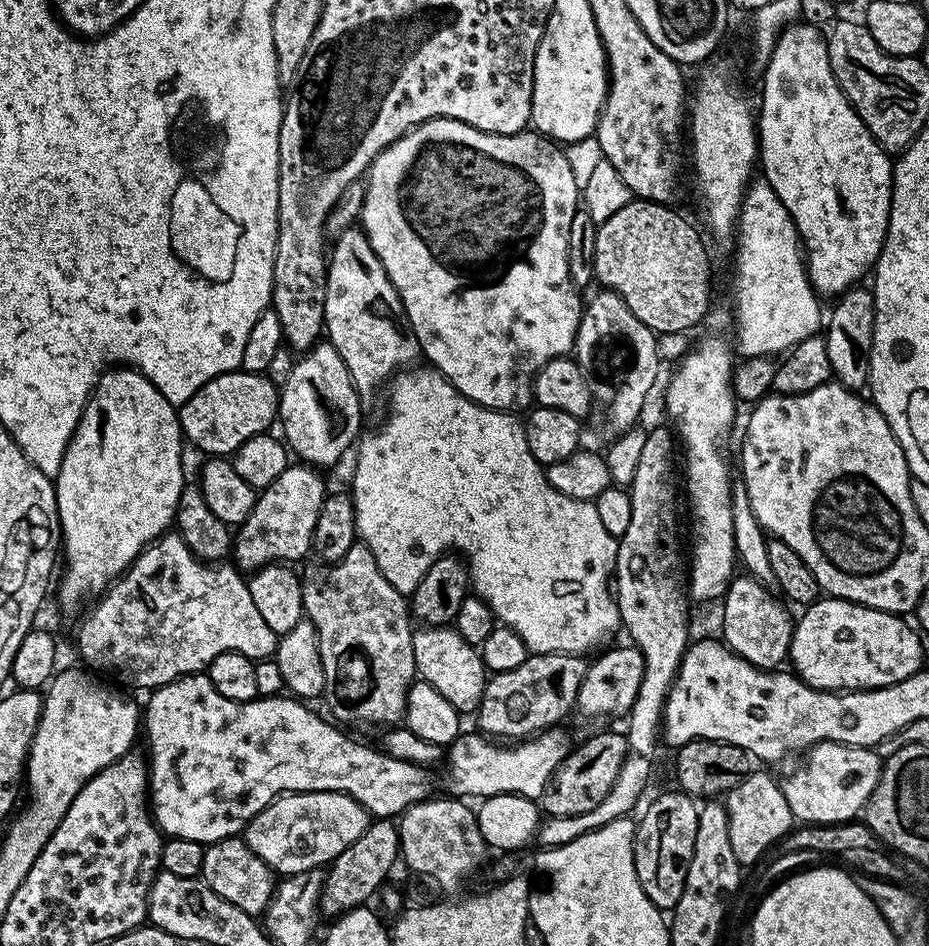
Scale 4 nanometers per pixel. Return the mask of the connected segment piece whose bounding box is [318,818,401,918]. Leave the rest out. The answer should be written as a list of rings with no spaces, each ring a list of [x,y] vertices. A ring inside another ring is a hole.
[[[376,818],[369,823],[368,828],[338,858],[333,860],[327,869],[328,877],[323,877],[320,886],[319,911],[335,918],[348,912],[351,908],[367,905],[368,900],[376,891],[381,891],[380,883],[388,876],[388,871],[398,864],[400,853],[400,830],[391,819]]]

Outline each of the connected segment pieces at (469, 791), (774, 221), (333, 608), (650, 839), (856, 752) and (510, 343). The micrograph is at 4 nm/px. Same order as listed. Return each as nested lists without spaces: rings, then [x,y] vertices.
[[[553,726],[519,742],[497,742],[479,731],[465,731],[446,748],[446,764],[452,768],[447,791],[456,798],[514,794],[539,801],[556,767],[568,757],[570,751],[568,736],[562,729]]]
[[[753,179],[744,189],[735,240],[736,273],[732,276],[732,292],[736,295],[735,351],[744,358],[776,358],[798,342],[817,335],[822,328],[822,300],[808,281],[804,249],[794,218],[790,218],[790,210],[782,206],[782,198],[774,194],[774,186],[768,180]]]
[[[362,543],[353,544],[344,557],[335,562],[315,562],[302,572],[301,592],[304,614],[314,622],[324,671],[323,695],[336,705],[332,712],[337,721],[348,724],[384,724],[396,726],[403,721],[410,686],[417,679],[412,645],[413,621],[405,593],[394,590],[378,570],[374,554]]]
[[[673,791],[662,793],[645,810],[644,817],[636,824],[636,838],[632,842],[638,882],[646,898],[661,910],[675,909],[678,898],[682,898],[690,858],[694,858],[694,838],[698,838],[697,801],[684,791]]]
[[[822,742],[803,753],[800,765],[782,780],[784,797],[797,821],[809,824],[843,824],[863,813],[864,803],[878,786],[882,756],[876,748]]]
[[[450,118],[427,120],[400,136],[386,150],[374,158],[366,173],[364,205],[360,208],[359,227],[366,234],[374,254],[382,262],[390,282],[402,298],[404,313],[408,316],[423,359],[440,372],[466,398],[487,408],[501,410],[527,409],[533,403],[532,381],[536,372],[546,366],[548,360],[559,356],[568,356],[576,347],[576,331],[582,315],[581,293],[572,284],[568,269],[568,239],[570,221],[578,210],[578,189],[574,174],[570,171],[570,162],[564,148],[547,136],[541,136],[532,130],[515,132],[509,136],[499,136],[493,132],[483,132],[466,122]]]

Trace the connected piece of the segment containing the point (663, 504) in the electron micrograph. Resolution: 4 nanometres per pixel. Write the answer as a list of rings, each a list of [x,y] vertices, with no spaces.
[[[651,427],[647,431],[636,472],[628,485],[631,498],[630,523],[626,533],[618,538],[616,547],[614,599],[621,627],[630,636],[629,641],[643,654],[644,662],[638,696],[626,718],[628,728],[624,733],[628,755],[623,760],[622,770],[610,793],[593,810],[577,816],[548,816],[541,819],[535,835],[535,839],[540,840],[541,849],[566,846],[566,842],[574,842],[574,838],[582,838],[582,834],[601,828],[612,820],[627,817],[645,790],[652,772],[651,757],[656,752],[656,742],[658,744],[660,740],[665,698],[690,643],[690,598],[685,575],[684,578],[682,576],[678,540],[673,534],[676,530],[673,522],[678,502],[678,474],[677,471],[675,474],[672,462],[672,440],[674,444],[674,436],[669,427]]]

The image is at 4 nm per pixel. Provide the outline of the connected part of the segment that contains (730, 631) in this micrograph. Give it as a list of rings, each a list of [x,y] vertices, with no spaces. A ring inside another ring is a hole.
[[[747,574],[737,575],[725,587],[722,593],[722,603],[725,610],[722,640],[723,643],[728,645],[731,652],[746,658],[746,662],[750,662],[755,668],[763,668],[765,670],[779,669],[783,665],[780,663],[783,660],[785,663],[789,659],[792,650],[794,620],[793,617],[788,617],[788,612],[784,609],[784,606],[786,606],[785,601],[769,585],[760,584],[754,577]]]

